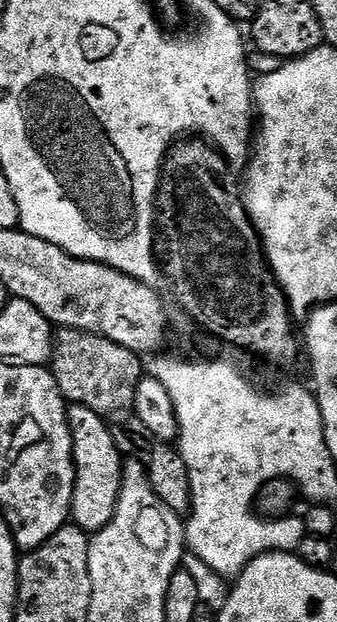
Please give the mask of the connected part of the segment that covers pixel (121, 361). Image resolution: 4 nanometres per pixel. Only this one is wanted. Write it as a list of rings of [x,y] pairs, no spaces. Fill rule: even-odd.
[[[63,328],[57,329],[54,334],[50,369],[65,403],[73,406],[85,406],[105,416],[111,416],[111,414],[116,414],[112,416],[120,416],[131,411],[134,392],[142,377],[142,362],[133,350],[122,348],[122,344],[114,344],[114,340],[101,334]]]

